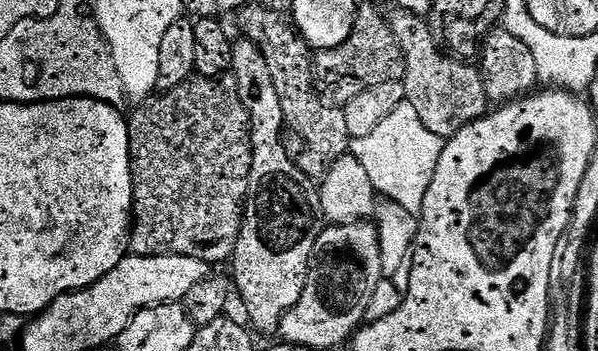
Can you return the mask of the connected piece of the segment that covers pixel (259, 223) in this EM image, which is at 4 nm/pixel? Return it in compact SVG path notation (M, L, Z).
M247 38L235 41L229 73L234 76L234 86L238 90L240 104L244 104L250 117L250 143L254 153L250 183L246 186L246 209L242 212L242 227L232 255L232 263L234 262L232 282L236 287L237 297L238 294L242 297L242 306L250 317L249 325L259 335L270 334L281 327L282 318L293 308L296 300L300 300L300 292L304 292L310 271L310 257L318 235L324 229L322 205L315 179L309 178L298 167L297 161L292 154L290 158L285 144L282 143L282 130L284 131L286 126L286 117L282 111L280 96L276 92L276 83L272 81L272 72L268 72L264 52L260 52L260 48L256 48L256 44L252 44L252 40Z

